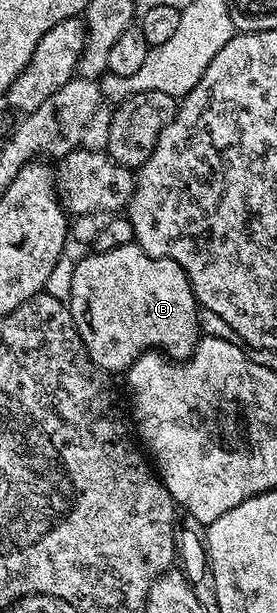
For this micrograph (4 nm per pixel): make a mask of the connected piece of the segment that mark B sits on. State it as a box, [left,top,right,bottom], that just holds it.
[68,244,200,372]

